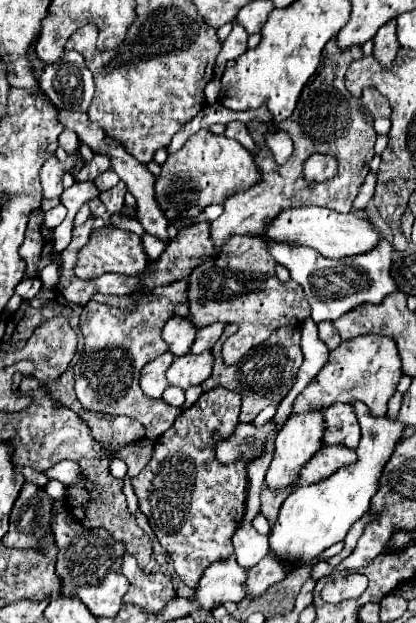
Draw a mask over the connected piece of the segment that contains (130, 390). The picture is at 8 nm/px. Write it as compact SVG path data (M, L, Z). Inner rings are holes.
M145 294L145 298L133 306L133 310L117 310L91 300L87 306L83 306L79 320L79 330L85 336L85 348L73 368L73 374L75 392L81 406L91 412L105 412L113 416L123 414L139 420L151 442L171 428L175 418L183 412L179 406L169 406L163 400L145 396L139 386L141 368L167 352L161 330L169 318L173 318L173 302L169 302L169 298L153 298L153 294Z

